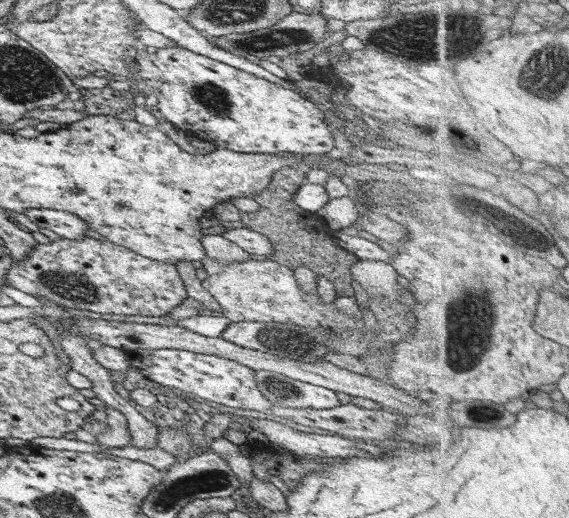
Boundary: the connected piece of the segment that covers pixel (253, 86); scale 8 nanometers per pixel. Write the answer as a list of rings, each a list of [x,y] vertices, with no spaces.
[[[164,48],[154,52],[152,51],[150,54],[153,65],[155,65],[159,70],[159,73],[161,73],[161,76],[157,79],[159,81],[158,91],[160,93],[160,95],[158,95],[159,98],[157,98],[157,110],[161,114],[161,117],[164,117],[171,127],[179,128],[184,133],[189,133],[189,135],[198,137],[203,141],[209,141],[215,144],[215,147],[217,148],[223,148],[244,154],[273,154],[286,151],[292,154],[320,155],[334,150],[332,135],[330,130],[326,127],[320,107],[314,105],[313,102],[309,101],[307,98],[299,96],[299,94],[293,90],[285,89],[278,84],[272,83],[268,79],[263,79],[262,77],[251,75],[251,73],[247,73],[246,71],[241,71],[241,69],[230,66],[228,63],[226,64],[220,59],[214,60],[185,49]]]

